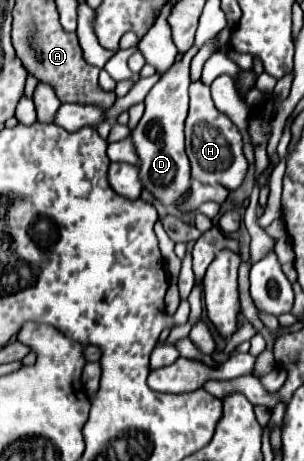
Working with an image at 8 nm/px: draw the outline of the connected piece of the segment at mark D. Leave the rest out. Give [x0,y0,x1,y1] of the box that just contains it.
[132,46,198,208]

